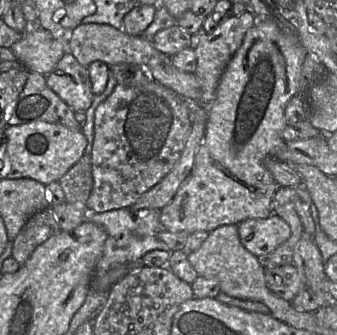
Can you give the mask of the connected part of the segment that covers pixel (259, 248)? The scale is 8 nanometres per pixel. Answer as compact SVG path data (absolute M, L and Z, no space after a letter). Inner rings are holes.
M272 213L265 219L247 219L238 224L243 247L257 258L265 258L291 234L289 225Z

